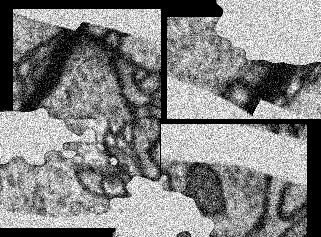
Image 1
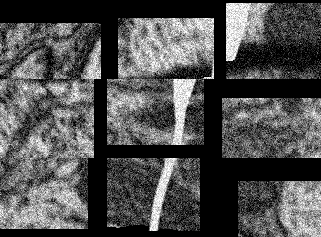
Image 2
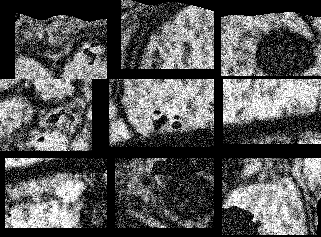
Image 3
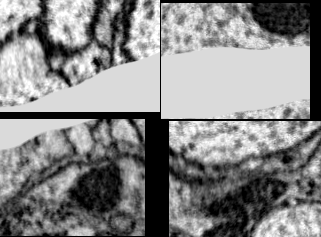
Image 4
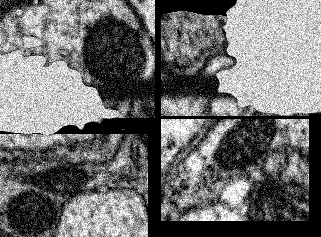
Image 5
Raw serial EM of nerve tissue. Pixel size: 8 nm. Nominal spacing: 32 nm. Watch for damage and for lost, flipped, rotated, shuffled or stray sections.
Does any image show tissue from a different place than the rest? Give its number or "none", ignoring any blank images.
1

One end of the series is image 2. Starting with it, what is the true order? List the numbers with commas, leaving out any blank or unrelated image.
2, 4, 5, 3

